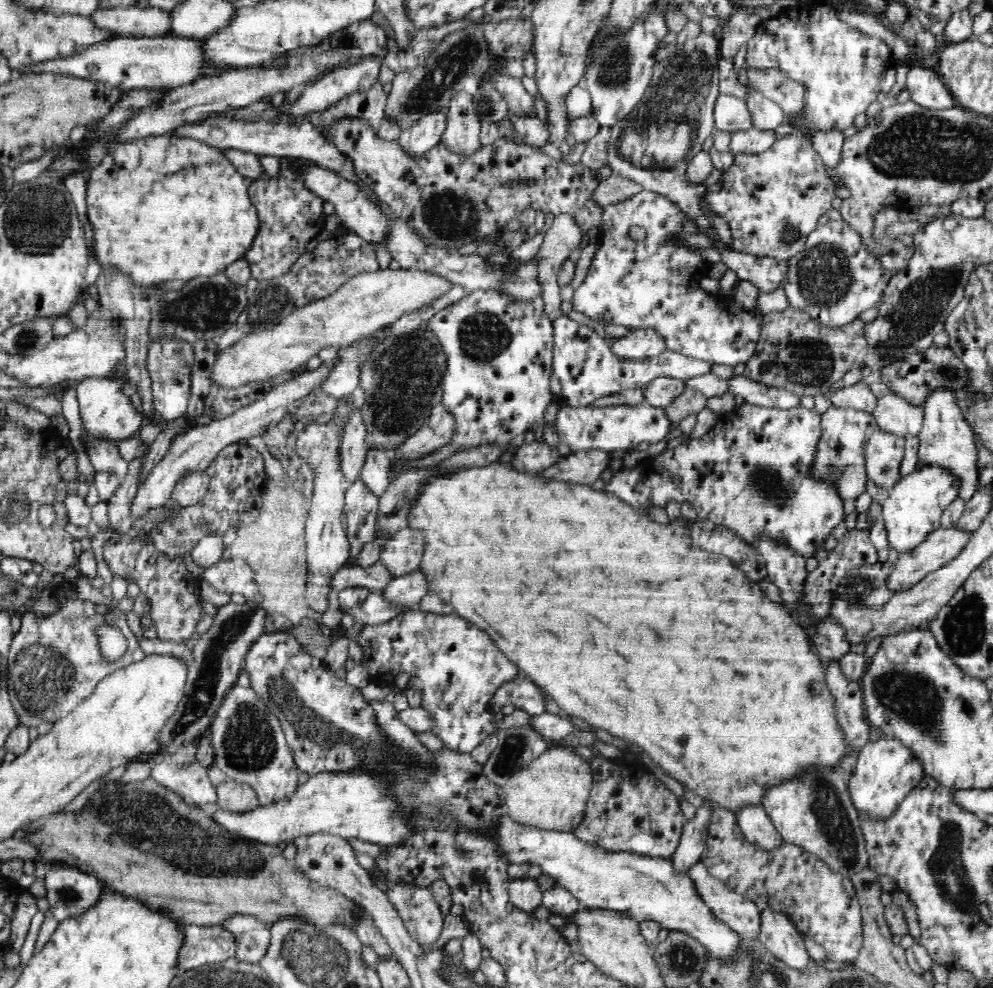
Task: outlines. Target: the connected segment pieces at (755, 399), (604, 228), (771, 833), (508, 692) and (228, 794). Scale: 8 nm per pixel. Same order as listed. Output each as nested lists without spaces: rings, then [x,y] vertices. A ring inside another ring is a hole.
[[[736,374],[726,382],[729,392],[740,394],[746,403],[783,409],[800,406],[801,397],[785,388],[768,386]]]
[[[642,190],[622,202],[608,206],[602,212],[600,240],[584,282],[574,290],[572,310],[584,314],[588,320],[604,322],[610,326],[624,326],[628,330],[642,329],[657,332],[666,345],[666,349],[681,352],[713,364],[725,364],[735,367],[747,363],[754,354],[760,333],[763,315],[757,315],[744,308],[729,309],[726,299],[708,293],[701,283],[708,277],[710,264],[704,256],[690,247],[680,244],[684,238],[684,226],[693,222],[691,216],[681,210],[681,206],[669,200],[662,193]],[[632,226],[645,229],[645,239],[636,241],[629,236]]]
[[[746,806],[744,810],[734,814],[738,817],[744,835],[754,846],[770,852],[785,843],[764,807]]]
[[[515,677],[504,682],[489,702],[494,713],[500,712],[507,704],[518,710],[524,710],[530,716],[546,712],[545,693],[527,677]]]
[[[227,778],[216,786],[216,790],[217,806],[222,811],[242,813],[259,806],[256,791],[249,784]]]

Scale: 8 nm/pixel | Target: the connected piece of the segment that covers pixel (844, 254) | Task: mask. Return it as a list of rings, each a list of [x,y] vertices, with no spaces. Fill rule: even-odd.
[[[843,219],[816,225],[803,251],[787,261],[787,268],[783,287],[790,307],[806,312],[826,327],[844,327],[864,310],[876,308],[893,278],[892,272],[882,266],[880,256],[868,249],[864,237]]]

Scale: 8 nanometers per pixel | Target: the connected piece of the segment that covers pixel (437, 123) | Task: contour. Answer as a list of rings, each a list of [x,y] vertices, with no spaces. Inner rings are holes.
[[[443,112],[426,114],[424,118],[418,119],[418,122],[403,131],[398,138],[398,147],[410,156],[426,155],[432,148],[435,148],[442,137],[446,126],[446,115]]]

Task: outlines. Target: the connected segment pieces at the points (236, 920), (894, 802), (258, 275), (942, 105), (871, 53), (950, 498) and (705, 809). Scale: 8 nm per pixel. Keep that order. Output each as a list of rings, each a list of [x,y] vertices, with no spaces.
[[[238,914],[224,920],[222,925],[236,935],[236,943],[238,943],[236,958],[238,960],[259,964],[260,960],[268,954],[272,933],[266,923],[260,922],[253,916]]]
[[[886,737],[862,746],[851,774],[846,777],[846,783],[851,802],[859,814],[873,822],[884,822],[900,808],[906,795],[924,774],[922,765],[910,749],[899,740]]]
[[[280,160],[281,162],[281,176],[280,179],[270,178],[265,176],[260,181],[249,182],[248,192],[252,198],[254,207],[258,210],[260,215],[260,230],[254,238],[252,248],[246,252],[244,258],[250,266],[252,278],[257,281],[268,281],[273,279],[282,279],[287,276],[293,268],[294,262],[301,258],[313,243],[325,234],[324,220],[325,213],[323,212],[324,200],[314,195],[300,177],[300,167],[290,165],[288,160]]]
[[[911,66],[905,85],[909,98],[923,107],[945,109],[957,105],[937,71]]]
[[[812,3],[802,8],[788,8],[780,15],[763,19],[754,36],[747,43],[745,62],[747,66],[763,69],[777,69],[784,75],[804,85],[803,109],[793,120],[786,118],[794,132],[800,133],[808,143],[813,142],[815,133],[843,131],[854,126],[858,114],[866,112],[878,94],[881,94],[882,72],[892,66],[890,46],[871,35],[854,28],[837,16],[838,9],[826,4]]]
[[[938,464],[923,465],[900,478],[888,490],[889,495],[882,504],[889,546],[895,548],[896,552],[907,551],[914,548],[929,532],[937,529],[942,512],[960,497],[960,486],[962,481],[958,479],[958,475],[952,469]]]
[[[706,801],[696,809],[694,817],[684,824],[678,848],[670,858],[678,874],[687,873],[694,864],[701,861],[706,846],[707,826],[714,808],[713,804],[707,804]]]

